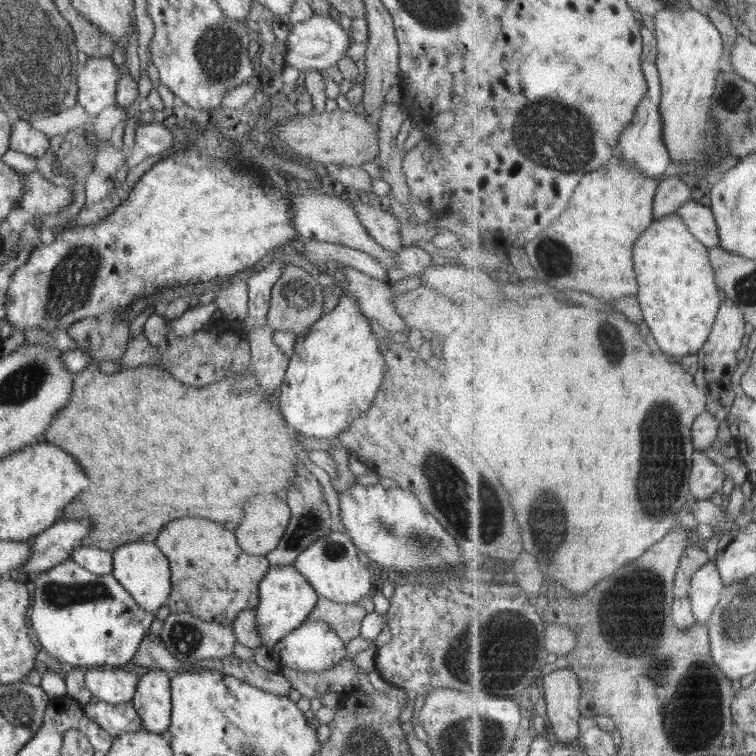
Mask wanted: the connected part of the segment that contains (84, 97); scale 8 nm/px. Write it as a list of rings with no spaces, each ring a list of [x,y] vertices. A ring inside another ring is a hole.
[[[90,57],[77,76],[77,104],[96,116],[106,107],[116,105],[115,91],[120,73],[110,57]]]

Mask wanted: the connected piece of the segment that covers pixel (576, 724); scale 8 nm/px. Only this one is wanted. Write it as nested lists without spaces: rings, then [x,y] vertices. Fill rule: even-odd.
[[[559,668],[544,683],[548,715],[559,742],[574,745],[582,736],[583,684],[579,672],[570,668]]]

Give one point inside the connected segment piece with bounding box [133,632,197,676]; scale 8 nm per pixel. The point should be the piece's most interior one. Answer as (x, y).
(151, 654)

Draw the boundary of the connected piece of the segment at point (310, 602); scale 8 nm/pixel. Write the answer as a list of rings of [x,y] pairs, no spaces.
[[[294,564],[284,567],[270,567],[259,583],[259,601],[256,610],[256,626],[261,644],[272,648],[280,643],[286,634],[298,628],[316,606],[318,595],[309,583],[295,570]]]

